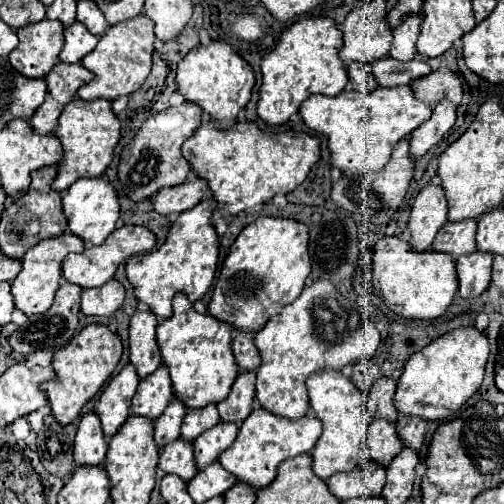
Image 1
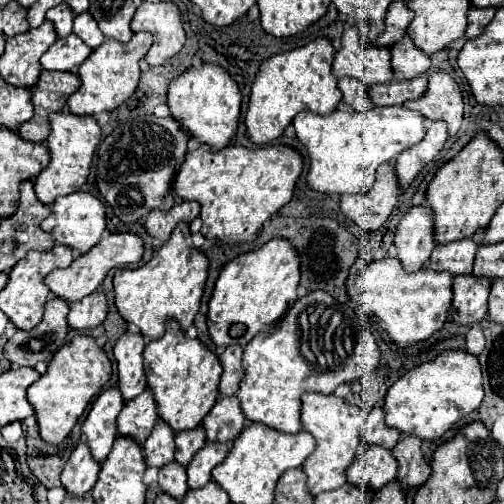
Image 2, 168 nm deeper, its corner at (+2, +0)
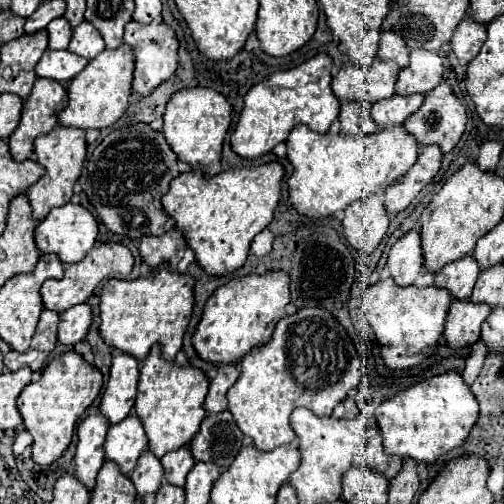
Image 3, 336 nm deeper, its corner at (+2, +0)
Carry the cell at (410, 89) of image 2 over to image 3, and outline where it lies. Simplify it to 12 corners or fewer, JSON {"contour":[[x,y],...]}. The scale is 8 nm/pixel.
{"contour":[[397,96],[373,104],[379,126],[403,124],[423,96]]}

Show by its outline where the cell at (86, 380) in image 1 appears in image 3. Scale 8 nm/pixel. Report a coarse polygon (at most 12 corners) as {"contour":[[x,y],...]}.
{"contour":[[75,350],[17,400],[33,460],[49,466],[103,386]]}

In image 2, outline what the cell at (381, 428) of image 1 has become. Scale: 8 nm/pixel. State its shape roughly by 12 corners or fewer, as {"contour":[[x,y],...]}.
{"contour":[[369,446],[347,482],[377,492],[397,476],[391,450]]}

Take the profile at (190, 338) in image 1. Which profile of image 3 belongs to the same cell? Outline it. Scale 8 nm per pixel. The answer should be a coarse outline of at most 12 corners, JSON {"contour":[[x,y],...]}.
{"contour":[[163,358],[141,366],[135,414],[149,450],[189,444],[209,378]]}

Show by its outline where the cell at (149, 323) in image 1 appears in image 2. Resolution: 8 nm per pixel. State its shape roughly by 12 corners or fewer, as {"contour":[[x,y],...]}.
{"contour":[[125,332],[113,348],[117,386],[125,402],[145,390],[139,332]]}

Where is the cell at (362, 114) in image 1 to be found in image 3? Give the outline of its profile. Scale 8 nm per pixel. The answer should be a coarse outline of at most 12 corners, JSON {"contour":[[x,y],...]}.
{"contour":[[405,126],[287,138],[289,202],[331,216],[417,162]]}

